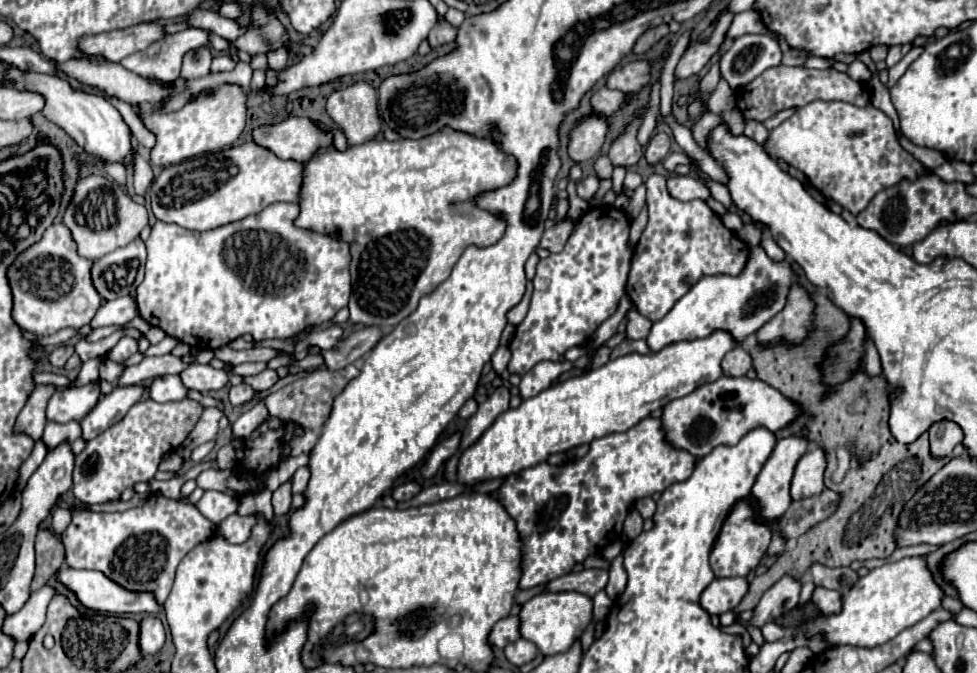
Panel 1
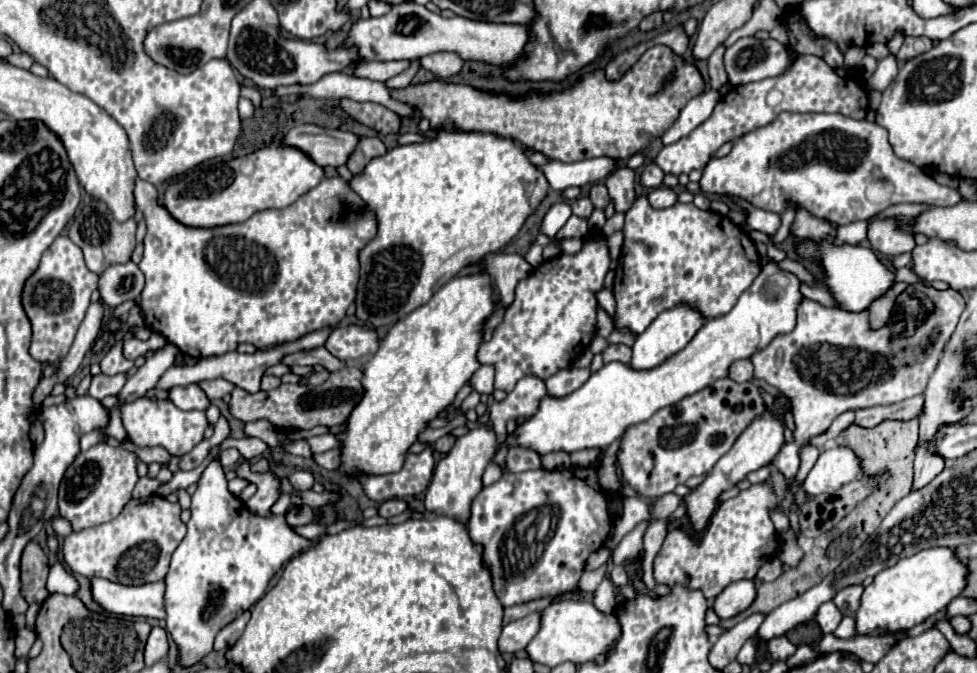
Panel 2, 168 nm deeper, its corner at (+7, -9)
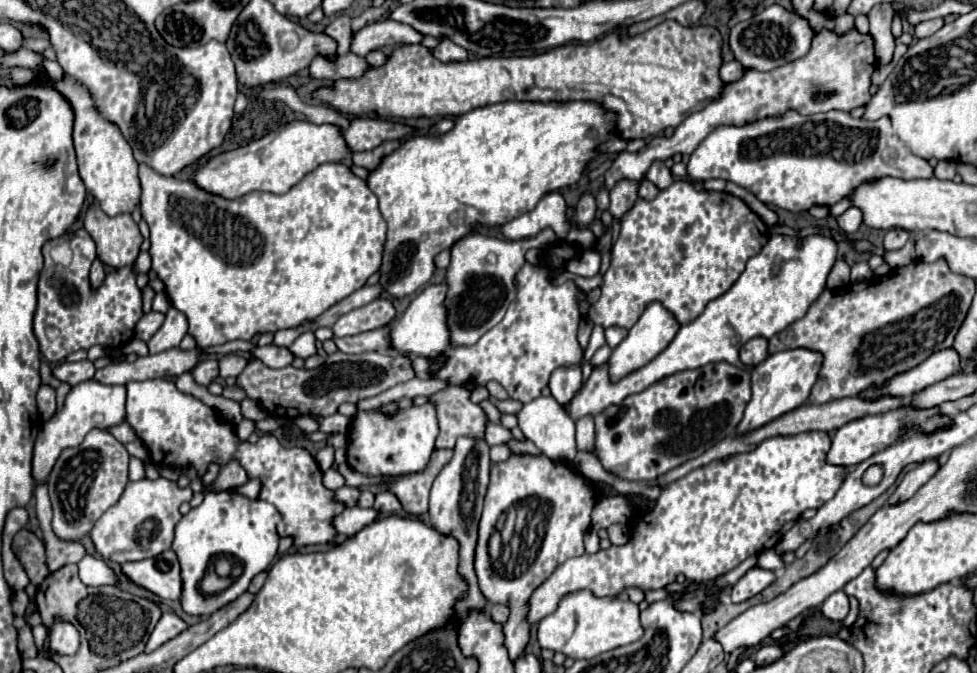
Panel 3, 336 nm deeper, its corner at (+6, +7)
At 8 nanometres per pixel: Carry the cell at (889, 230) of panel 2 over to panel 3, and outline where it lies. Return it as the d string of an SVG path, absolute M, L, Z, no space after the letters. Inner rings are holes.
M893 228L893 230L887 230L883 246L885 246L885 250L899 250L899 248L905 246L907 240L909 240L909 232L907 230Z

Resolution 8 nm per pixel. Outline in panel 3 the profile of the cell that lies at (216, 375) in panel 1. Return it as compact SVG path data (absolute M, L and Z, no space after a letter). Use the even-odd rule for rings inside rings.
M227 354L219 358L219 376L229 378L229 376L239 376L243 368L247 366L247 358L241 354Z

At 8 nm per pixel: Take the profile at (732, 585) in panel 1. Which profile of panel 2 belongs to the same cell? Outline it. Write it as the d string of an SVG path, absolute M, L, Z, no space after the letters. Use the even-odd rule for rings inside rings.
M740 580L730 584L714 602L714 610L720 618L732 618L740 612L744 612L756 596L756 584L754 580Z

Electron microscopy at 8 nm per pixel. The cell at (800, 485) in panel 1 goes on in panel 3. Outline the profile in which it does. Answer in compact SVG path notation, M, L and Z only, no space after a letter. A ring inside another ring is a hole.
M903 406L899 410L891 410L887 414L875 414L875 416L863 416L859 420L853 420L845 426L841 426L831 440L831 448L827 452L827 462L833 466L855 466L861 464L863 460L867 460L869 456L877 454L879 450L891 446L901 428L917 428L921 432L931 432L931 428L939 428L939 424L947 424L949 418L939 416L937 408L929 408L929 410L917 410L911 406Z

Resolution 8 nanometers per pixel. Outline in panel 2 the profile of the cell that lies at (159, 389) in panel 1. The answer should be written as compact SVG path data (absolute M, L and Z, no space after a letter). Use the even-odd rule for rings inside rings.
M188 384L182 388L170 390L170 400L182 410L206 410L210 406L208 396L198 384Z

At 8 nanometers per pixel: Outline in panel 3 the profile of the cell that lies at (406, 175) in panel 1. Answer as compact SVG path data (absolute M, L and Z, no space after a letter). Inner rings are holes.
M499 102L475 108L455 118L455 126L441 136L411 136L395 152L383 156L381 164L369 172L367 184L377 194L383 218L387 220L387 240L379 268L379 284L385 294L403 298L425 286L435 272L435 256L475 232L475 226L503 226L523 212L529 212L549 192L575 184L585 164L597 156L597 144L613 136L615 116L599 104L541 104L541 102Z

